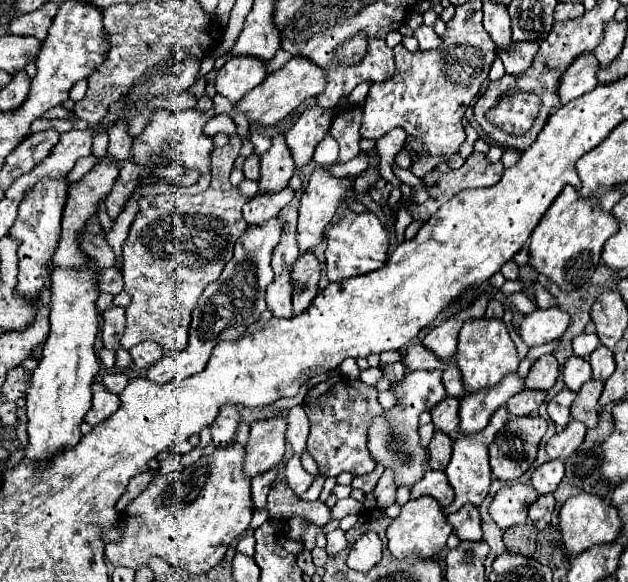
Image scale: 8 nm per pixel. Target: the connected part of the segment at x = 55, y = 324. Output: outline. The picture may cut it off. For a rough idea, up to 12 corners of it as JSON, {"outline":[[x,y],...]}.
{"outline":[[102,267],[52,269],[26,457],[76,445],[100,363]]}

